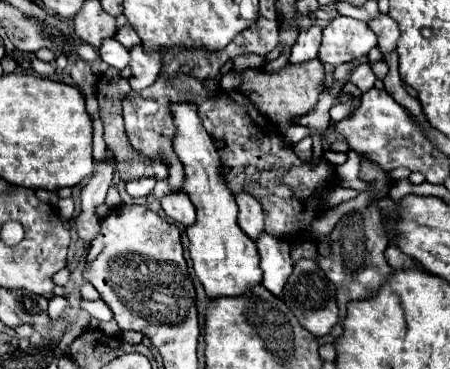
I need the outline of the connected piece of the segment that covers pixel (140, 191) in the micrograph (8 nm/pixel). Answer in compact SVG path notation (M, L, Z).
M132 179L126 183L126 193L130 197L146 197L154 189L154 179Z

